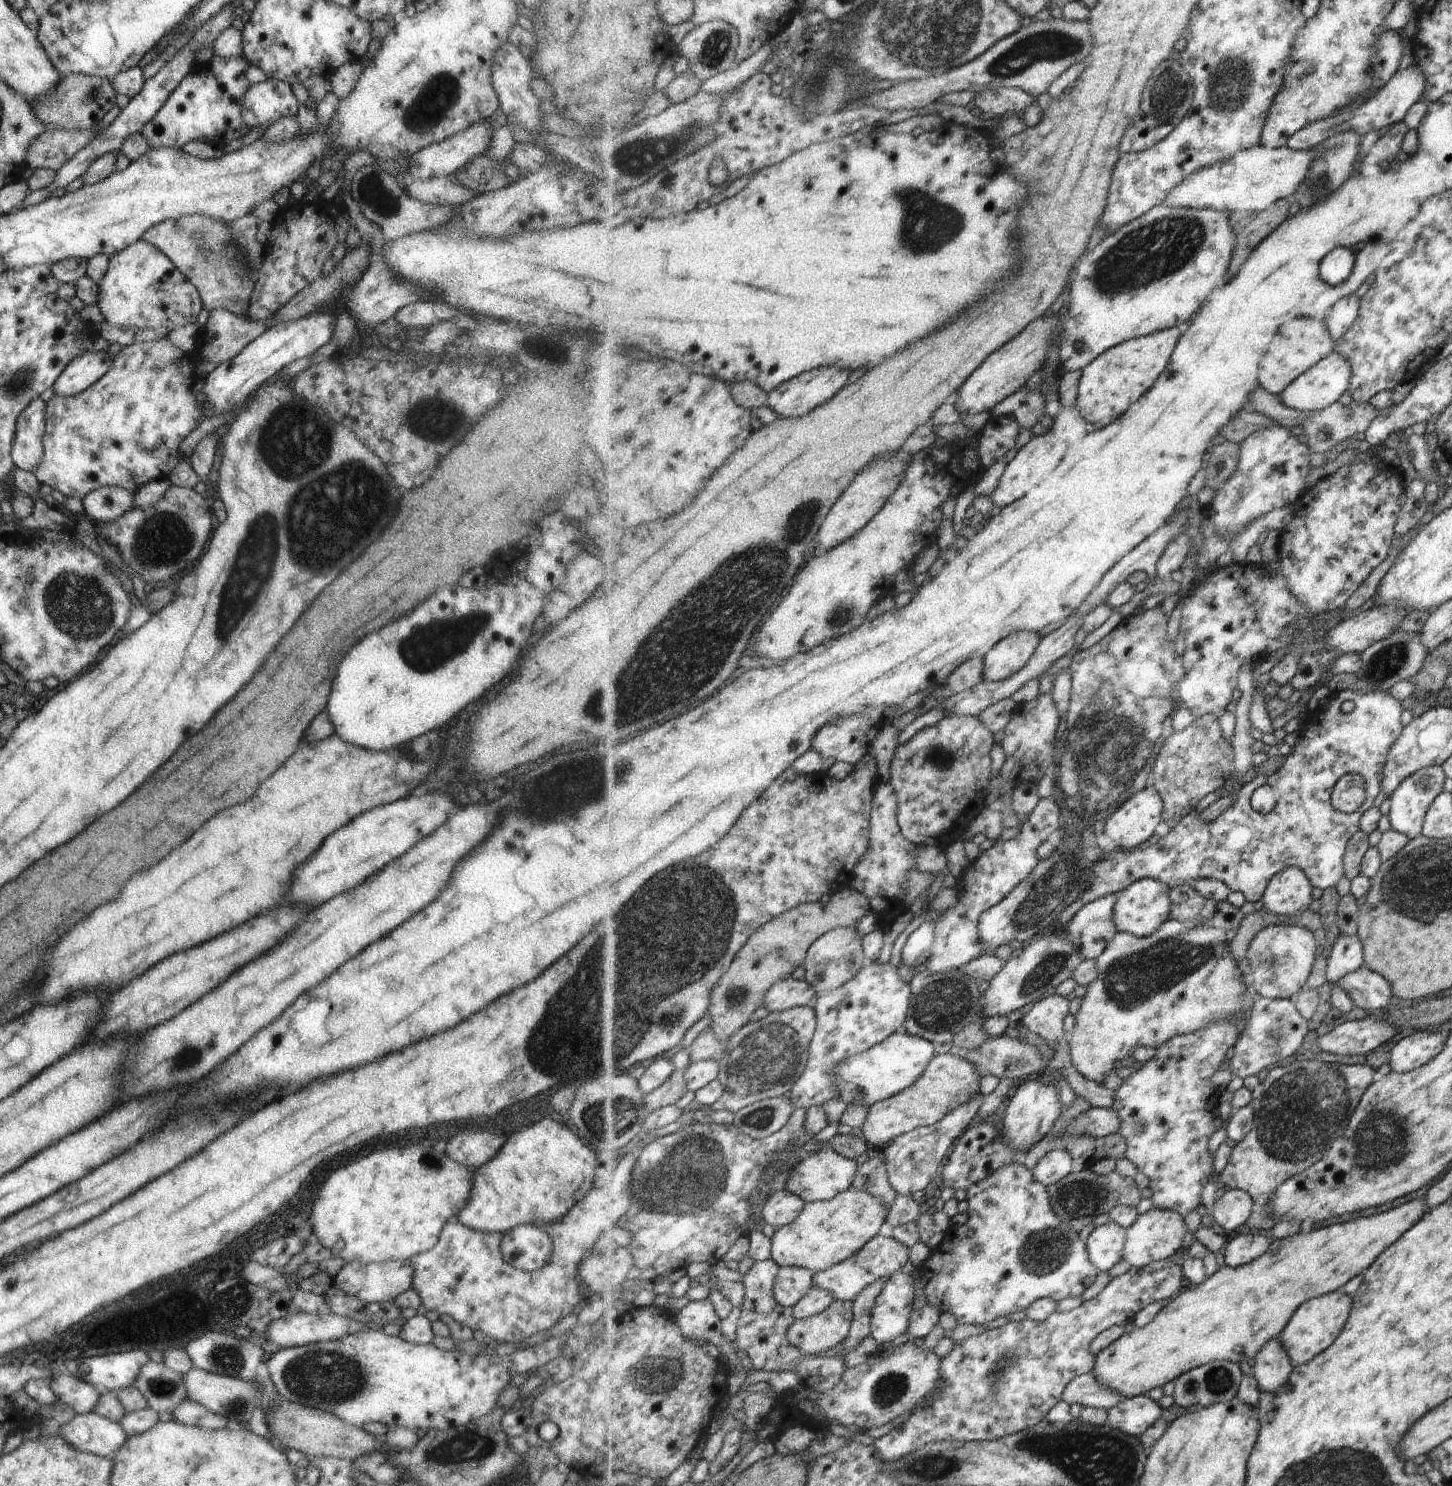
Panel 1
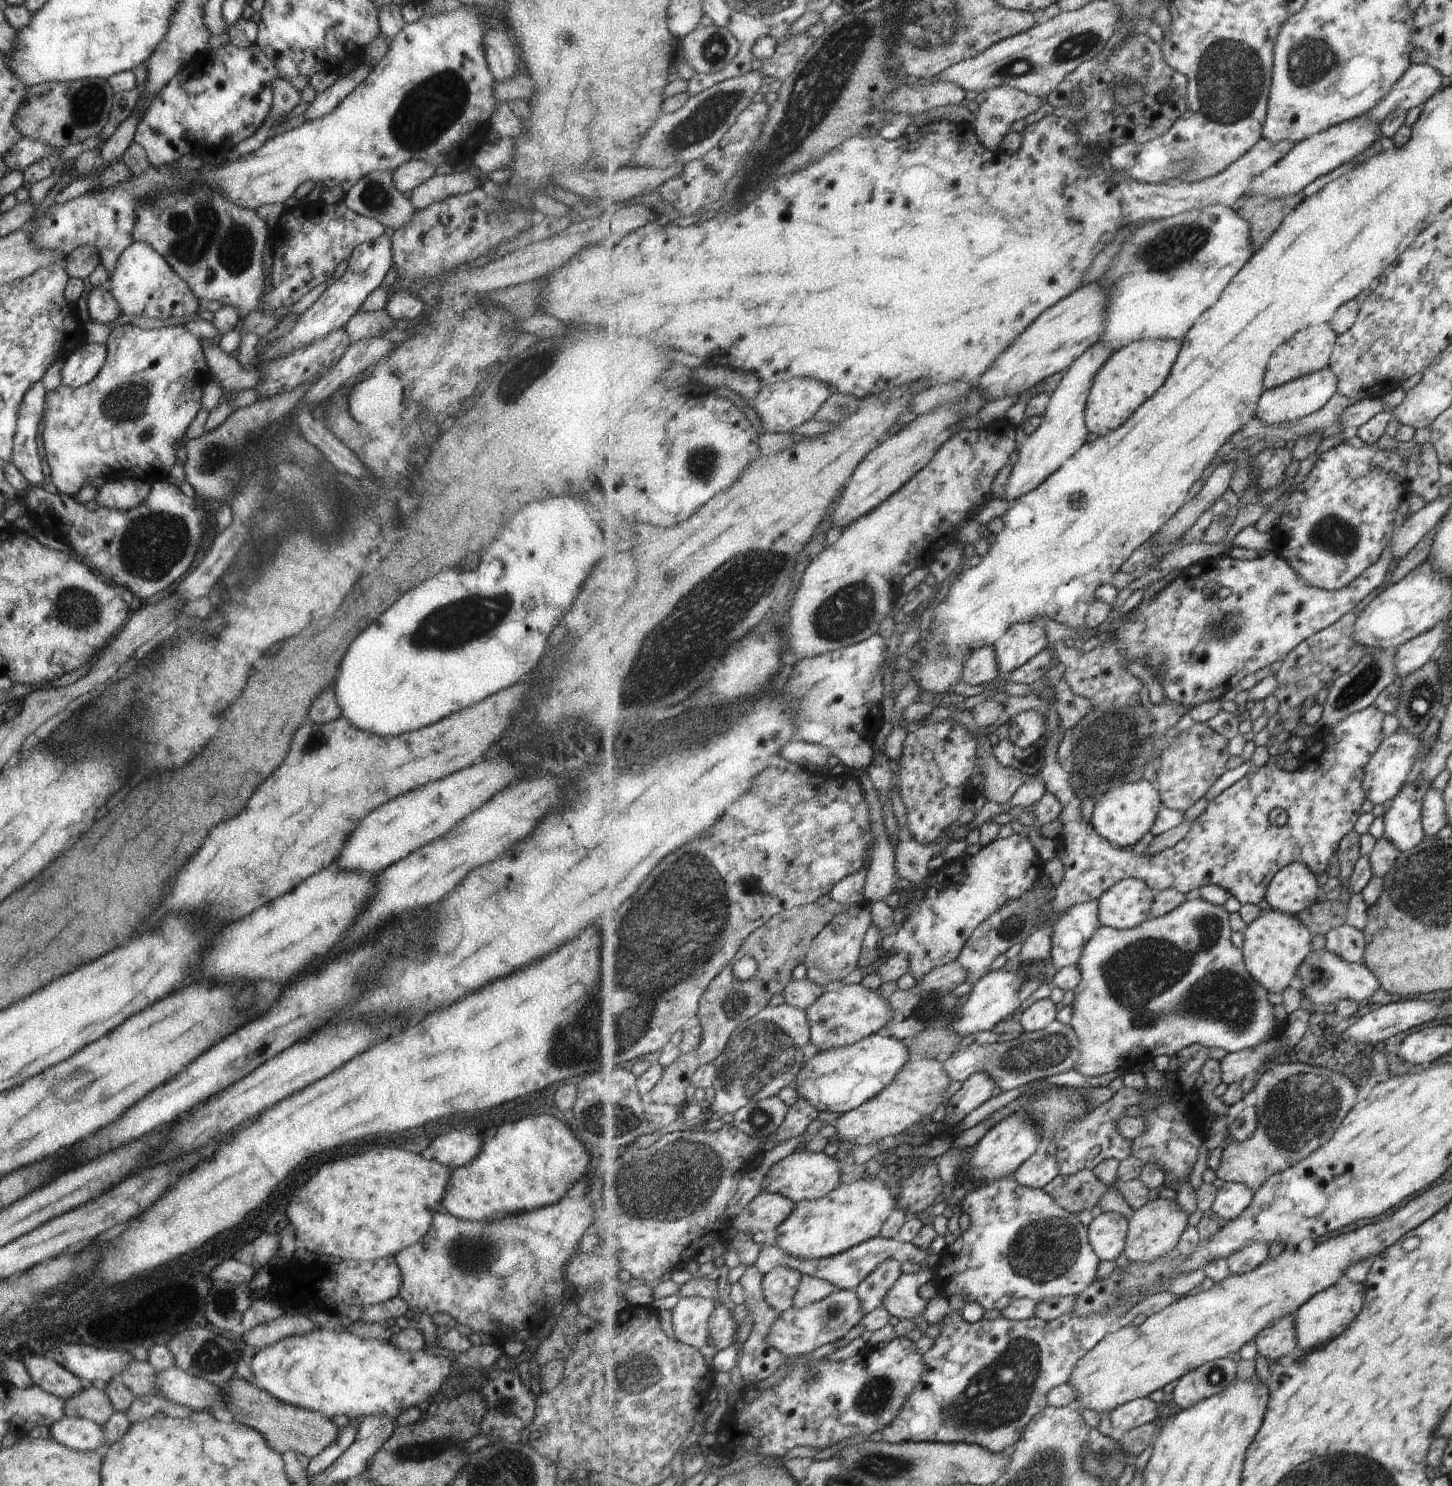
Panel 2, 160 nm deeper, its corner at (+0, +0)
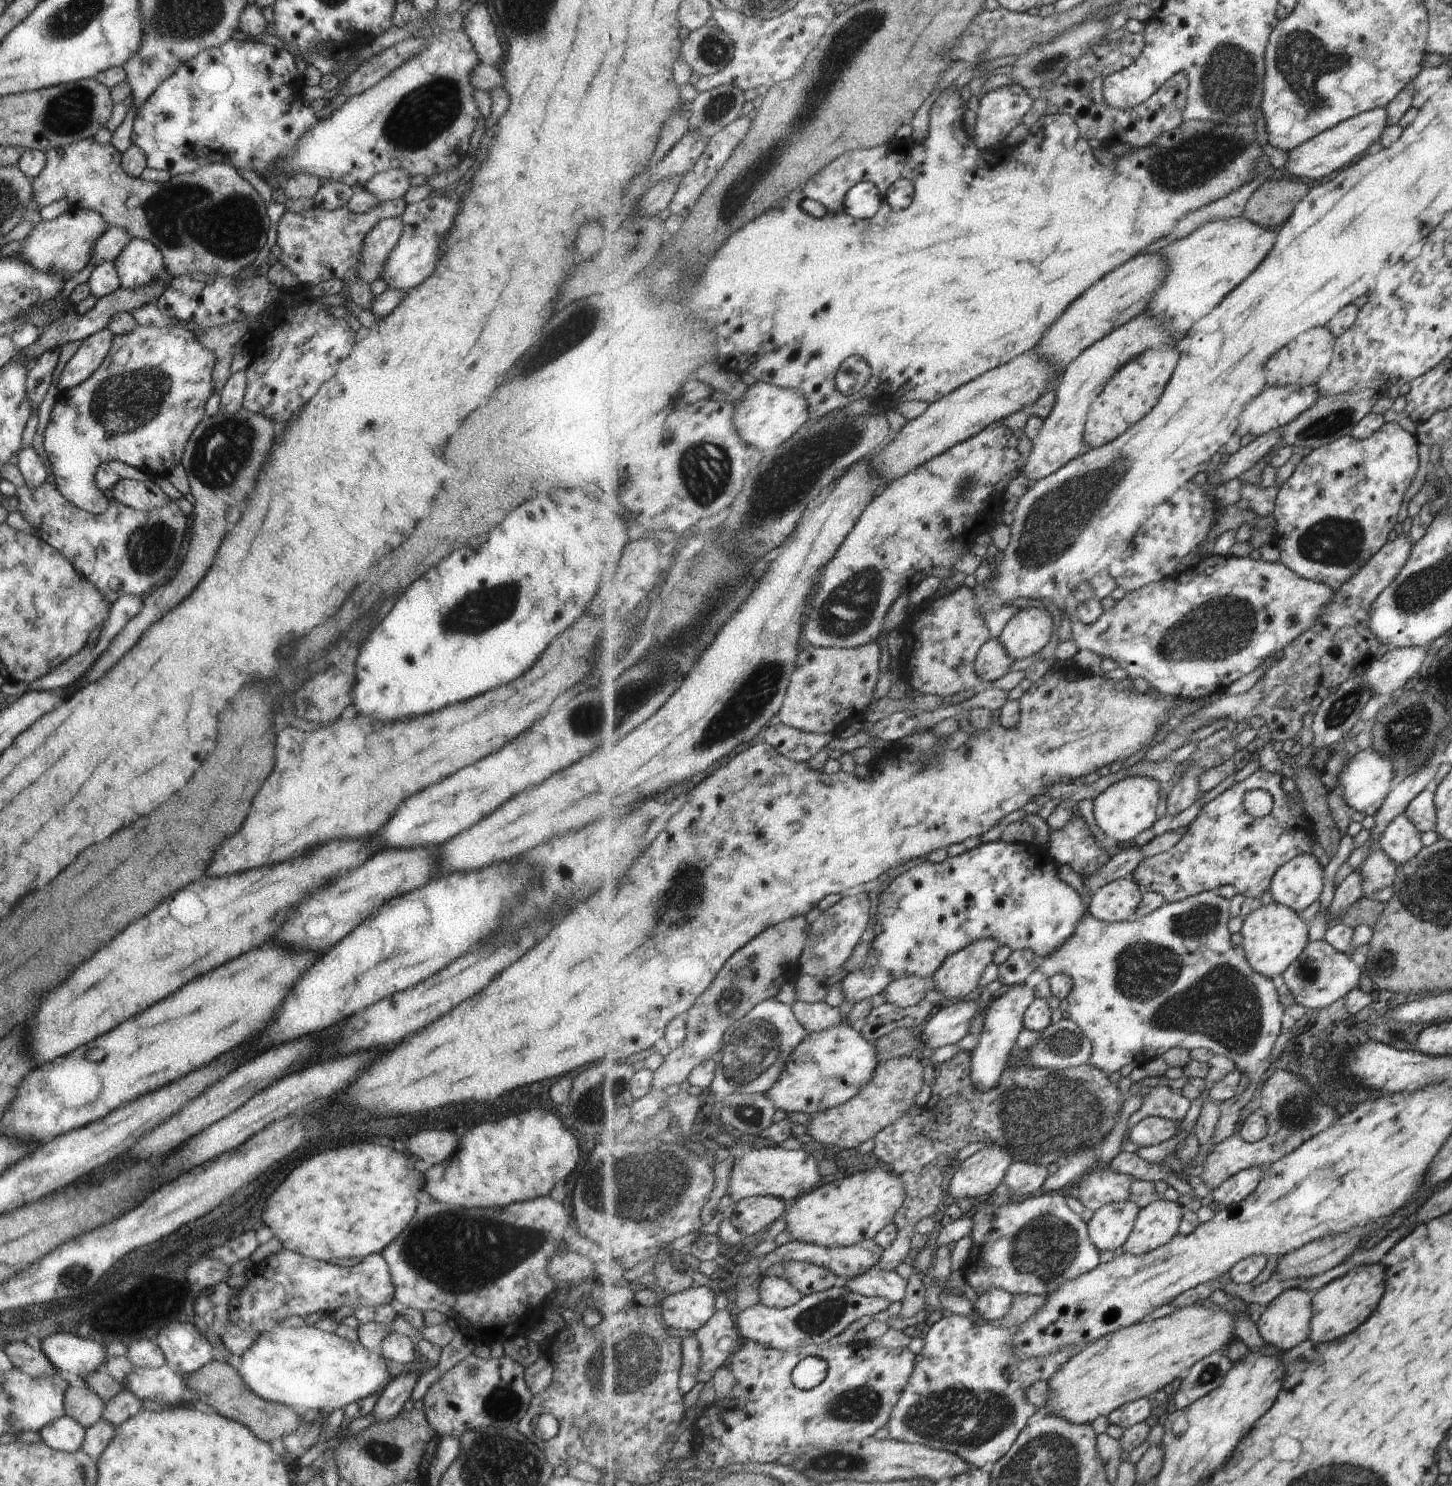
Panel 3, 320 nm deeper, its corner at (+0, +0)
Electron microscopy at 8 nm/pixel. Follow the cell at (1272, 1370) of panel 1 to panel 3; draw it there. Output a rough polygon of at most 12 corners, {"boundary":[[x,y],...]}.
{"boundary":[[1287,1289],[1256,1325],[1265,1344],[1290,1351],[1311,1339],[1313,1293]]}

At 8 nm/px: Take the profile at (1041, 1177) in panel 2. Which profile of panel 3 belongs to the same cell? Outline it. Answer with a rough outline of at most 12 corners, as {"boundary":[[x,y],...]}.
{"boundary":[[1018,1162],[1003,1182],[1029,1198],[1042,1192],[1049,1177],[1045,1165]]}

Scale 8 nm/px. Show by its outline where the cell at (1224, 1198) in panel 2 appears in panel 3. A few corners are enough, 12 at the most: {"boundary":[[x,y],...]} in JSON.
{"boundary":[[1265,1166],[1233,1175],[1212,1192],[1225,1207],[1245,1200],[1261,1184]]}

